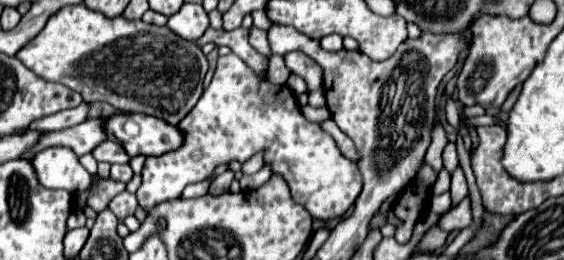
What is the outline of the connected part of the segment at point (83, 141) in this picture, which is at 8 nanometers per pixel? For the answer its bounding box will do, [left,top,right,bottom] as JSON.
[22,117,106,159]

